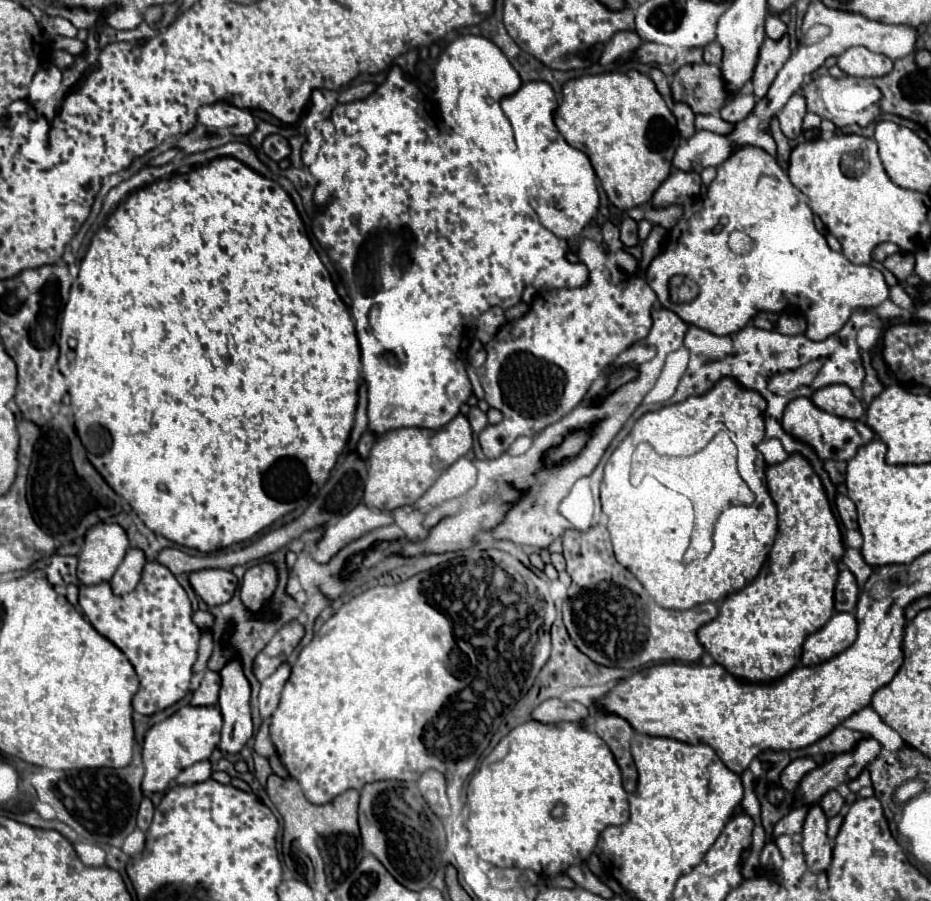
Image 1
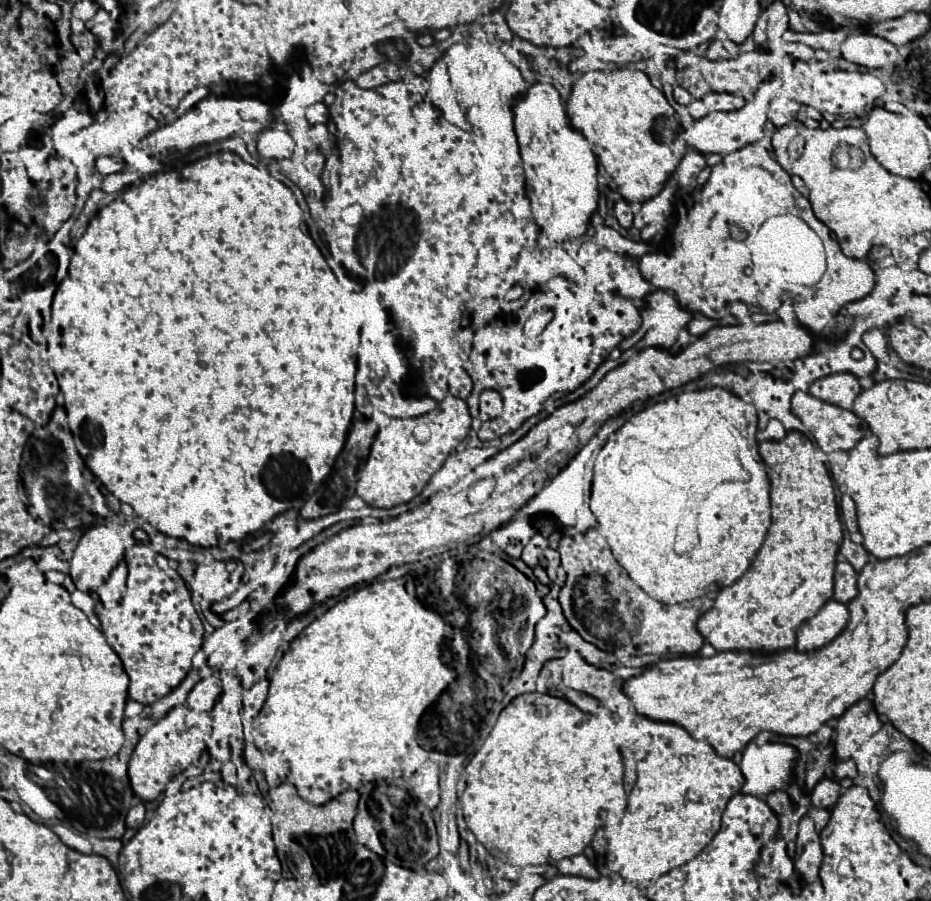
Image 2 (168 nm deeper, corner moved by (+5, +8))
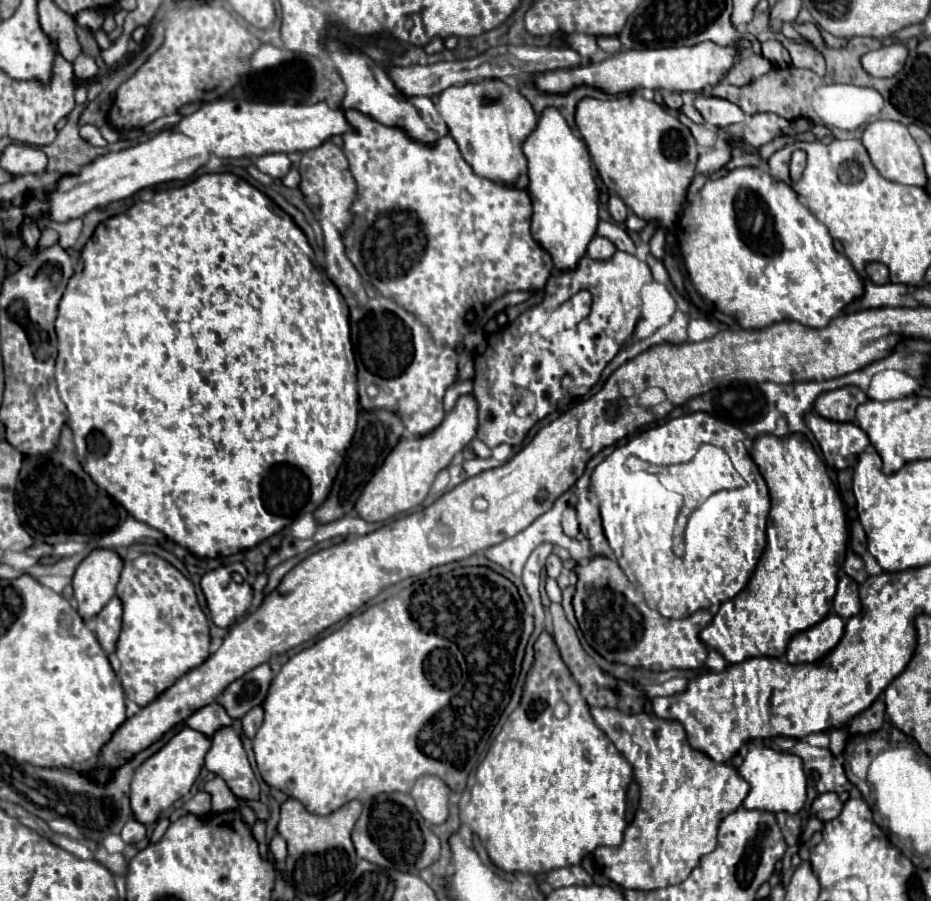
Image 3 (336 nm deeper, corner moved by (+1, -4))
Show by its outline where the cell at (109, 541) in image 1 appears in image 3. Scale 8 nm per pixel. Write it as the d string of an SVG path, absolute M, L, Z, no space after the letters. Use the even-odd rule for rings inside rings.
M92 550L72 576L78 614L84 620L96 616L116 594L122 560L114 550Z

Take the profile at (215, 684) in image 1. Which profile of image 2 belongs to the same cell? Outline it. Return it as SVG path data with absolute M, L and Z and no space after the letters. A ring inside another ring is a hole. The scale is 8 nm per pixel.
M214 674L214 676L206 676L202 678L190 692L188 692L188 706L192 710L198 710L198 712L204 712L204 710L210 710L216 696L224 690L224 684L222 680Z

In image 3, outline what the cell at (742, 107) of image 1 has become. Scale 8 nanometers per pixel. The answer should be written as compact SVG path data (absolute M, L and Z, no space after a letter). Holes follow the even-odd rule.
M698 94L694 106L702 114L706 124L712 124L716 128L728 128L732 124L740 124L746 120L746 114L736 104L718 96Z

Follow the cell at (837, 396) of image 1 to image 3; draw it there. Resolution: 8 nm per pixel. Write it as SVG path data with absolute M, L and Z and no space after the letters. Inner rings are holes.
M844 386L838 390L830 390L826 394L820 394L814 410L826 420L836 420L836 422L852 422L856 408L864 404L868 396L858 390L856 386Z

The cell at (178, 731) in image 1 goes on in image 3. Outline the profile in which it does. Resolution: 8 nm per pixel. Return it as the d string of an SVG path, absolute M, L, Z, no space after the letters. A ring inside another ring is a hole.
M182 728L158 754L150 756L134 774L132 778L132 790L130 790L130 806L134 812L134 818L142 824L152 824L158 820L158 816L168 810L178 798L190 792L194 780L198 778L202 766L204 766L204 756L210 748L210 740L192 730L192 728Z

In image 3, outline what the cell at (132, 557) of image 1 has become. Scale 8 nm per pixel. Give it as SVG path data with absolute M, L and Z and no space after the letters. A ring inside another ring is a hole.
M112 598L96 616L96 636L106 654L112 654L116 650L120 624L122 624L122 604L118 602L118 598Z

